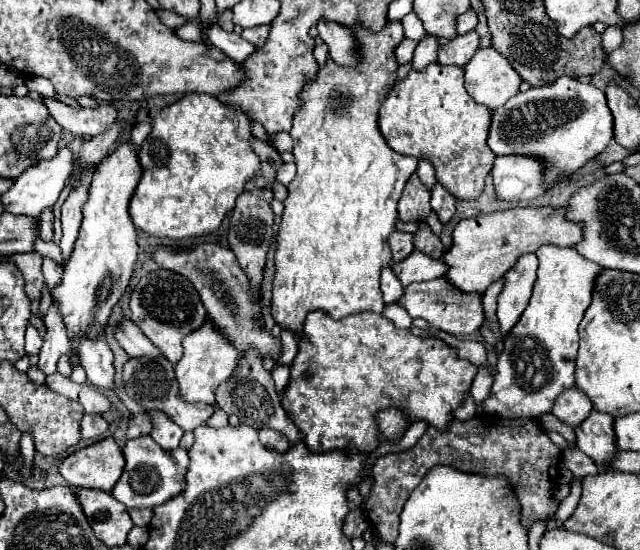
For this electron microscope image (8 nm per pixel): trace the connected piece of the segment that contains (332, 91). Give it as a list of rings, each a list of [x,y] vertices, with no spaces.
[[[388,21],[378,33],[364,29],[352,31],[360,39],[364,51],[364,63],[356,67],[340,67],[328,59],[326,67],[318,71],[316,81],[308,83],[300,91],[300,107],[292,119],[292,141],[294,141],[294,163],[298,167],[296,179],[288,185],[288,197],[284,201],[282,223],[276,237],[274,251],[274,281],[270,313],[280,329],[288,329],[300,335],[304,319],[310,311],[324,311],[332,319],[342,319],[360,311],[382,313],[384,299],[380,291],[380,273],[392,265],[392,251],[388,247],[390,233],[396,231],[398,199],[404,183],[416,171],[418,161],[406,155],[396,155],[378,133],[376,111],[384,103],[388,91],[396,81],[396,57],[394,49],[404,39],[402,23]]]

